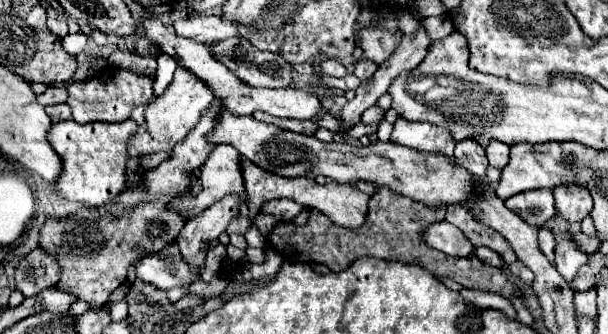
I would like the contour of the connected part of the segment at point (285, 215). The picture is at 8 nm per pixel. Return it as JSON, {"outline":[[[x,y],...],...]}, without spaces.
{"outline":[[[281,198],[273,199],[265,203],[262,208],[262,213],[270,213],[274,215],[279,221],[290,221],[292,217],[296,217],[304,207],[294,203],[292,199]]]}

